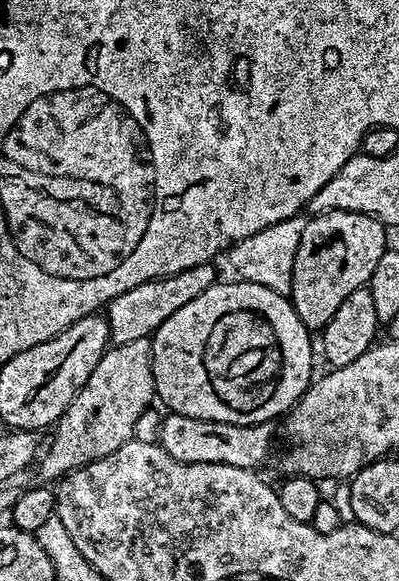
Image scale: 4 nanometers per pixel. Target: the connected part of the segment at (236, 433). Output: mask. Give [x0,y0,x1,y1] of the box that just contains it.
[157,412,274,470]

